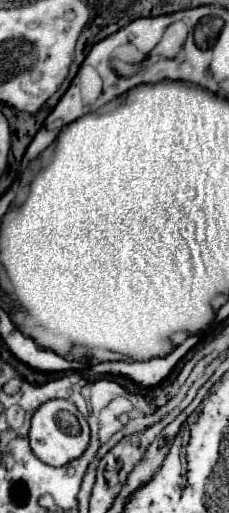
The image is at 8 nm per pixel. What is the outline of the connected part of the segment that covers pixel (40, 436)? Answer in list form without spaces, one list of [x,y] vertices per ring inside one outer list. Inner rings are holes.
[[[54,398],[54,400],[40,404],[40,408],[34,412],[28,438],[30,438],[32,452],[42,462],[50,466],[64,466],[86,450],[88,440],[90,440],[90,428],[88,428],[86,418],[78,412],[78,408],[70,400]]]

